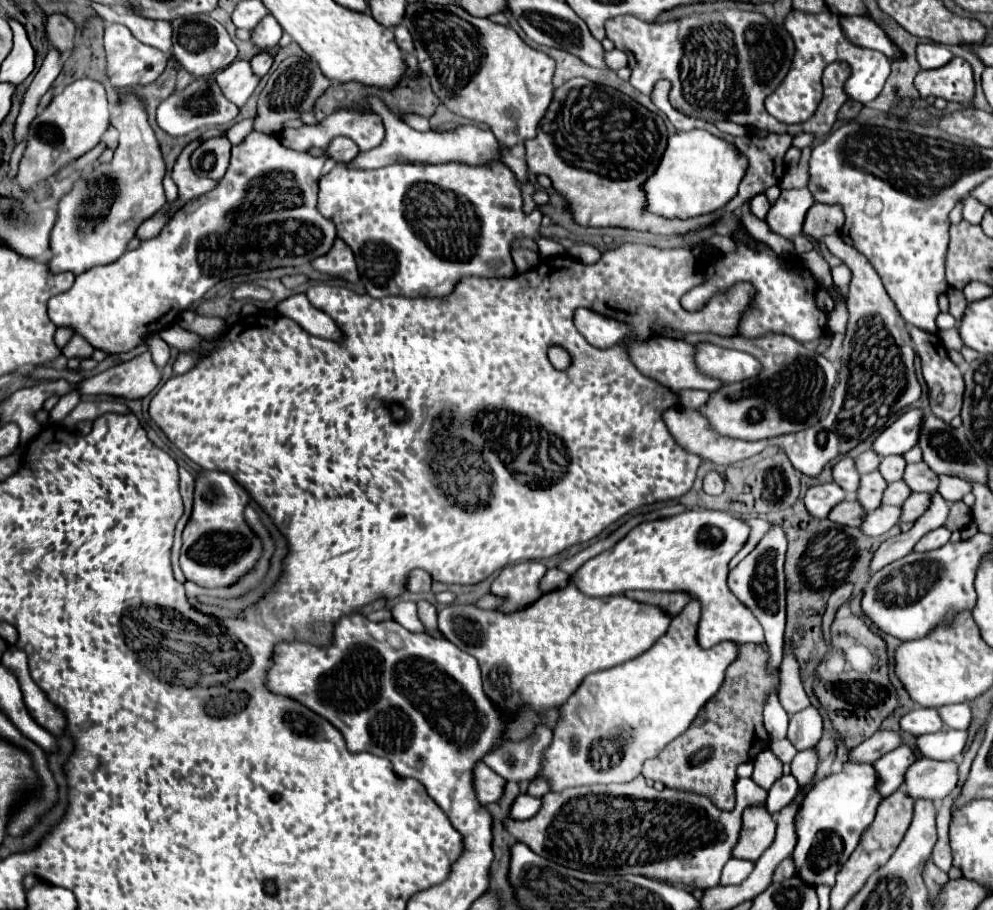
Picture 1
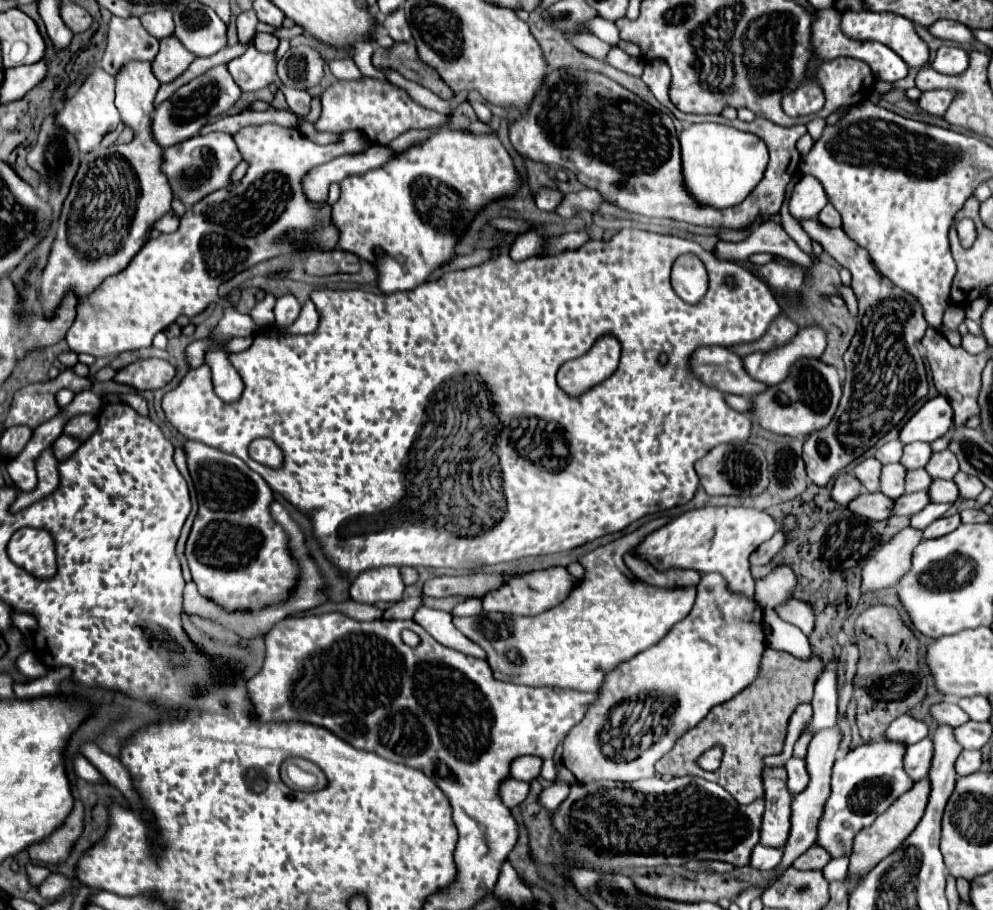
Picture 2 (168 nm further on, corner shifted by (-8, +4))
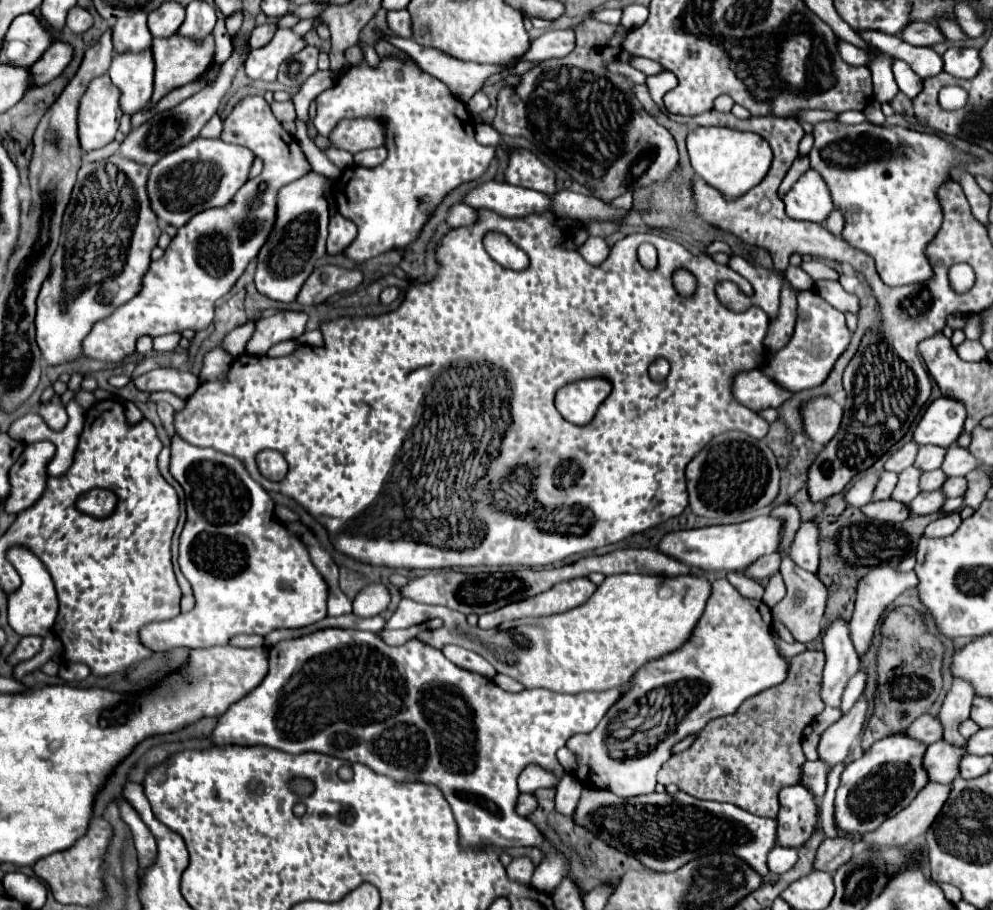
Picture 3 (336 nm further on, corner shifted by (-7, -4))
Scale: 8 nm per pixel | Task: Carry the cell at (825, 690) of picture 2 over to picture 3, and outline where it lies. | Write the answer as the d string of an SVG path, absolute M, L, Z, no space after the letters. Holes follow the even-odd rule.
M840 619L826 629L822 641L824 641L826 667L824 667L820 697L824 705L840 707L842 693L848 681L860 671L860 659L854 651L854 645L850 645L848 625Z

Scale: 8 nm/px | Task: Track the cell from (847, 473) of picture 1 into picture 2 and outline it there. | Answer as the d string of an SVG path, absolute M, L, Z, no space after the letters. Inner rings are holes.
M865 459L863 463L859 463L853 469L853 473L855 473L855 477L859 477L859 481L863 481L865 491L879 491L881 469L883 469L883 465L877 459Z

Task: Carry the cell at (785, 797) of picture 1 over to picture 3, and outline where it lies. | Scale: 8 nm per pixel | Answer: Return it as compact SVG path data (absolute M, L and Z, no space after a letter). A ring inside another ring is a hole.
M806 761L806 765L802 765L802 785L806 785L806 789L810 789L810 793L816 795L816 799L824 797L826 791L826 775L828 775L828 767L822 761Z

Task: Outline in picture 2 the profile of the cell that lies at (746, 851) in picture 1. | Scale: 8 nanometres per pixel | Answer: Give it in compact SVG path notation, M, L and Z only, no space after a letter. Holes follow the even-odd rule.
M783 767L765 769L765 815L761 829L761 843L769 847L783 847L791 831L791 801L787 789L787 771Z

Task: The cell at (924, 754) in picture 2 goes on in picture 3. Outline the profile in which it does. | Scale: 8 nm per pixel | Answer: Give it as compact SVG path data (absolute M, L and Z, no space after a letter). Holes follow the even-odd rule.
M938 741L926 749L926 757L922 757L922 765L926 765L926 773L930 781L952 783L958 775L958 763L964 755L964 749Z

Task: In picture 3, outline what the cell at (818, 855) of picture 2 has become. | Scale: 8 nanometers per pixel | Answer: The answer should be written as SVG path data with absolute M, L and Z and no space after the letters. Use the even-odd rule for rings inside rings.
M824 839L816 851L814 869L834 873L840 865L844 865L852 857L852 841L850 839Z

